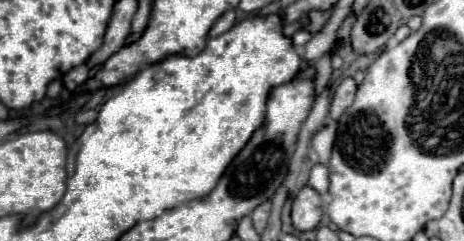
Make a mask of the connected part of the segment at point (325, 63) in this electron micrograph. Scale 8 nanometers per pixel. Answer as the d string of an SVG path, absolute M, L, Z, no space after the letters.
M325 54L323 58L319 58L315 62L315 68L317 68L317 76L315 76L315 92L321 94L323 88L327 86L329 82L329 76L331 76L331 56Z

